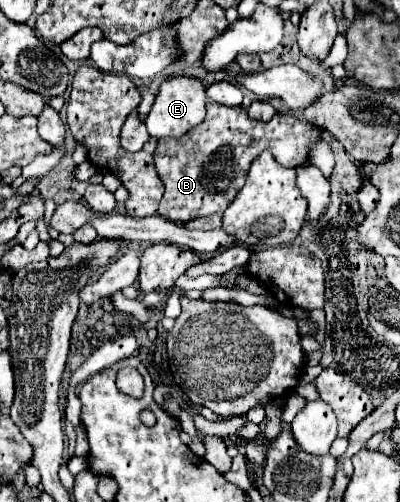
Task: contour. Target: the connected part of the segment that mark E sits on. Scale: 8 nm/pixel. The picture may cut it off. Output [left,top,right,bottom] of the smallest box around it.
[145,77,207,137]

